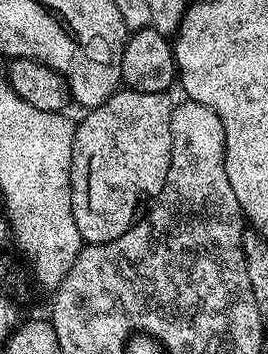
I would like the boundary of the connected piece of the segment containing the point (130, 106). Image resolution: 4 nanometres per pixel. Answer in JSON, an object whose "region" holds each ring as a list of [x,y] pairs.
{"region":[[[118,90],[113,93],[111,98],[107,98],[107,102],[103,102],[97,108],[90,108],[84,113],[85,117],[80,121],[76,121],[75,127],[73,129],[73,149],[71,150],[71,170],[69,171],[69,185],[71,186],[71,210],[75,214],[75,226],[79,226],[79,234],[81,235],[82,241],[85,244],[106,244],[107,242],[115,242],[115,238],[119,238],[124,234],[128,228],[130,228],[133,223],[138,219],[139,211],[137,212],[137,207],[140,206],[141,200],[148,201],[150,198],[156,198],[158,194],[163,190],[163,186],[167,182],[167,170],[171,166],[171,114],[175,107],[175,100],[172,100],[172,95],[169,92],[156,92],[155,94],[147,94],[146,92],[135,92],[132,90]]]}

